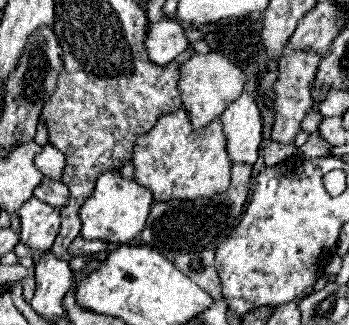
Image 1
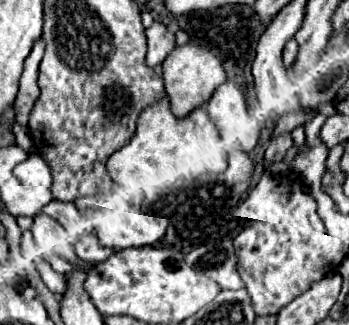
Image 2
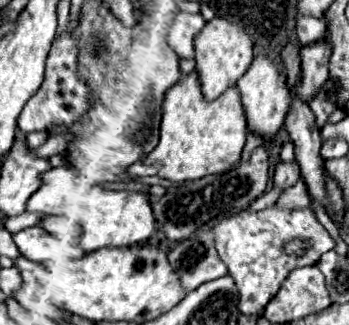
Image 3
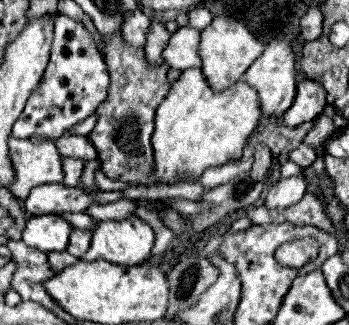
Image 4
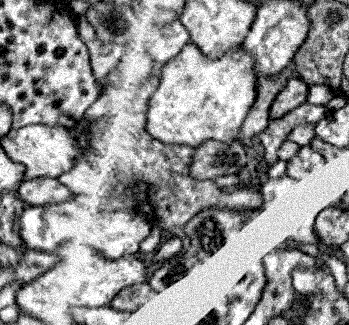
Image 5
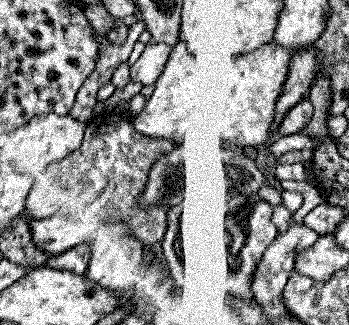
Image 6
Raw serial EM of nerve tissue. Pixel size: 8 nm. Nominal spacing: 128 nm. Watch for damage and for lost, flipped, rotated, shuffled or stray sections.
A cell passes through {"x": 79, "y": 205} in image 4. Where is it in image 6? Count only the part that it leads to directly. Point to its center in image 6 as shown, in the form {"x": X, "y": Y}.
{"x": 44, "y": 200}

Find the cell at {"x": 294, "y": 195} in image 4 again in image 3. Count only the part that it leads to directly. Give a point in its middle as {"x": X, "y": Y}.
{"x": 286, "y": 177}

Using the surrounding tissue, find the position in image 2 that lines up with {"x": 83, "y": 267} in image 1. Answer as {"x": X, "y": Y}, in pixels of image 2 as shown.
{"x": 104, "y": 265}

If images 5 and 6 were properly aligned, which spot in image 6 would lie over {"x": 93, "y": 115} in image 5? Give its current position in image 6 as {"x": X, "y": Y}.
{"x": 84, "y": 107}

